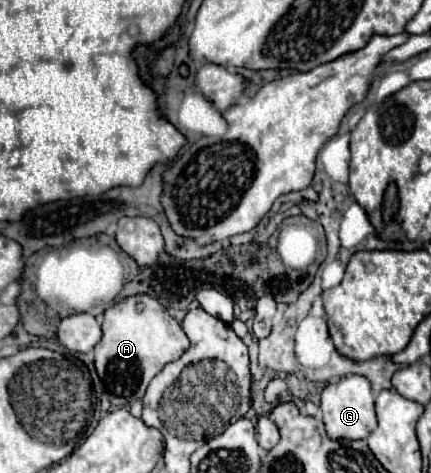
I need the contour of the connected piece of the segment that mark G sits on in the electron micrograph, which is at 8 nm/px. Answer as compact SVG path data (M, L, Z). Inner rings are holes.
M353 375L349 379L339 379L337 383L327 385L321 393L321 413L327 435L331 439L367 439L369 433L377 427L371 383L361 375Z

